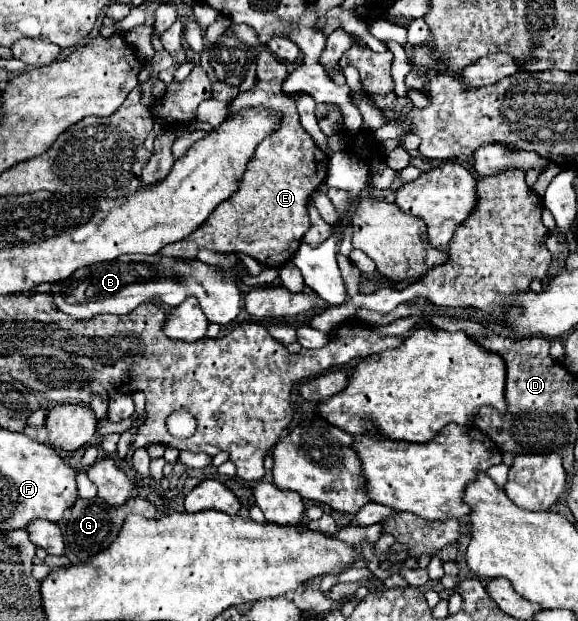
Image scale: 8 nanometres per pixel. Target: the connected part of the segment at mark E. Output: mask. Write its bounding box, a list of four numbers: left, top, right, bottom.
[159,50,327,266]

